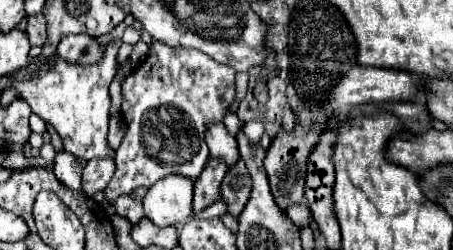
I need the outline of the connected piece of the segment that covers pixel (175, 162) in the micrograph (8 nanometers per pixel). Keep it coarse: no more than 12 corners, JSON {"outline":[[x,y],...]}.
{"outline":[[152,41],[122,83],[114,203],[196,179],[234,69]]}

